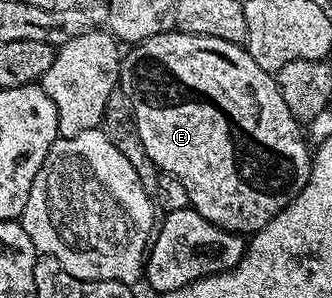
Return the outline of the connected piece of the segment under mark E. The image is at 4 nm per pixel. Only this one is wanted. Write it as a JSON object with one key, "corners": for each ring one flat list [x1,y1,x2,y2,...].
{"corners":[[170,31,167,33,155,34,134,44,121,58,121,72,119,74,119,89,126,98,131,99,133,118,139,131,139,139,147,151,147,155,157,164,161,173,170,173,183,183,183,187,189,196,190,206,203,215,213,225,219,225,223,229,228,229,231,233,238,235,252,235,257,230,262,229,267,222,275,219,299,191,309,178,309,167,311,164,311,149,305,146,305,141,301,138,302,126,296,117,291,115,287,103,283,103,283,95,279,91,274,74,263,71,255,59,251,59,248,49,232,41,215,39,214,37,200,37,194,33,182,33,180,31]]}

